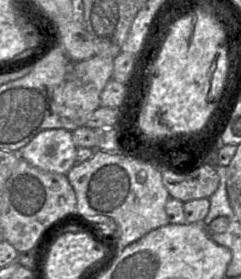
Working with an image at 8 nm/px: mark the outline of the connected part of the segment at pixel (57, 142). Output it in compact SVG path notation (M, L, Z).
M46 129L38 133L19 156L43 171L66 174L76 164L78 147L66 129Z

